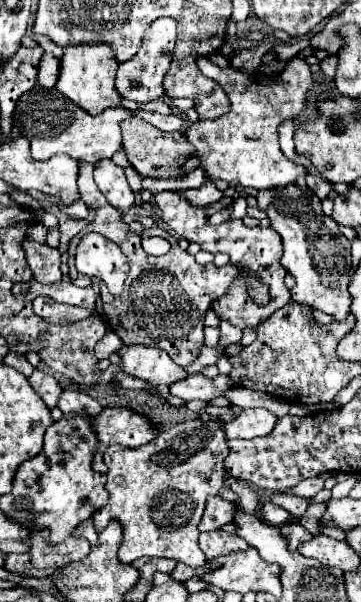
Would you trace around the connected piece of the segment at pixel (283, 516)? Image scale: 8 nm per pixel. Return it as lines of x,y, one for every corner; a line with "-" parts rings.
265,503
261,507
261,517
263,517
265,523
269,523
273,527
281,527
283,523
291,521
291,515
285,509
281,509
279,505
273,505
273,503

